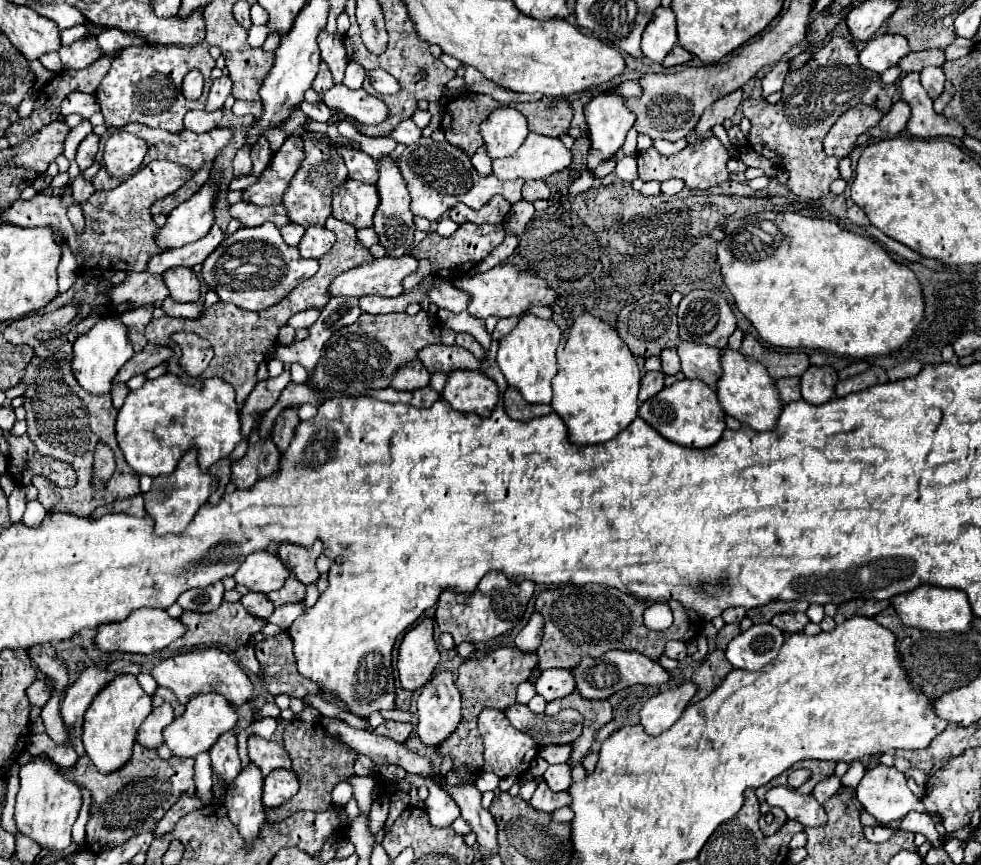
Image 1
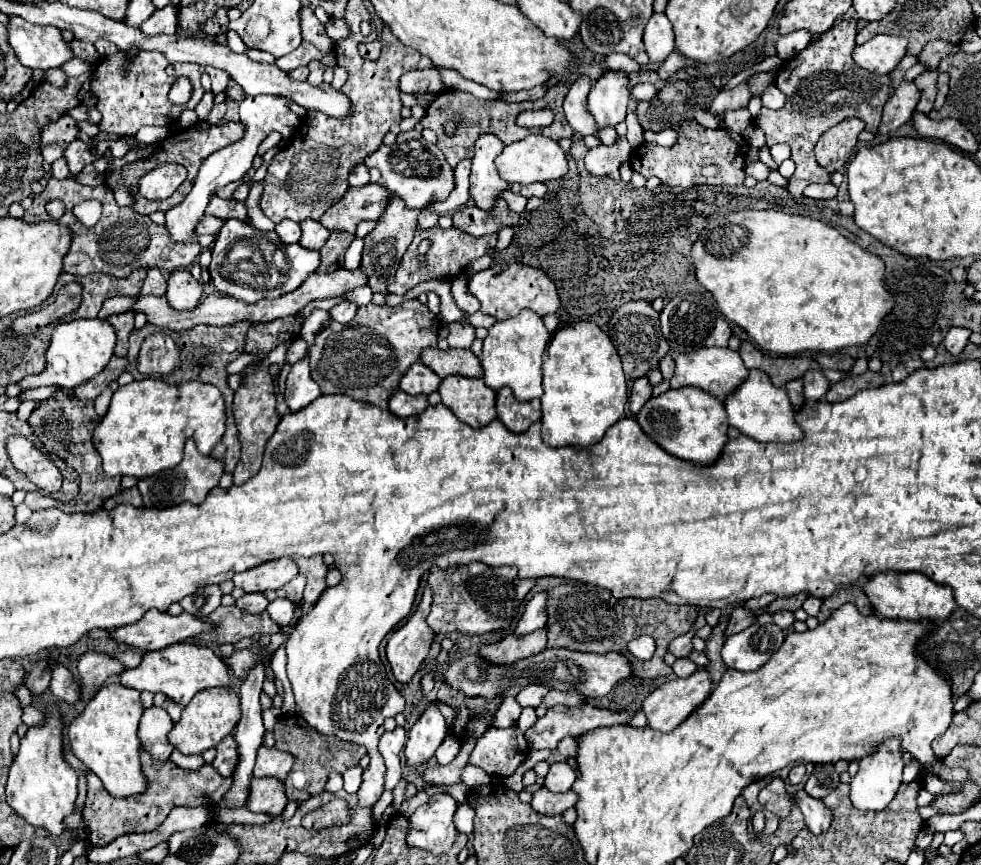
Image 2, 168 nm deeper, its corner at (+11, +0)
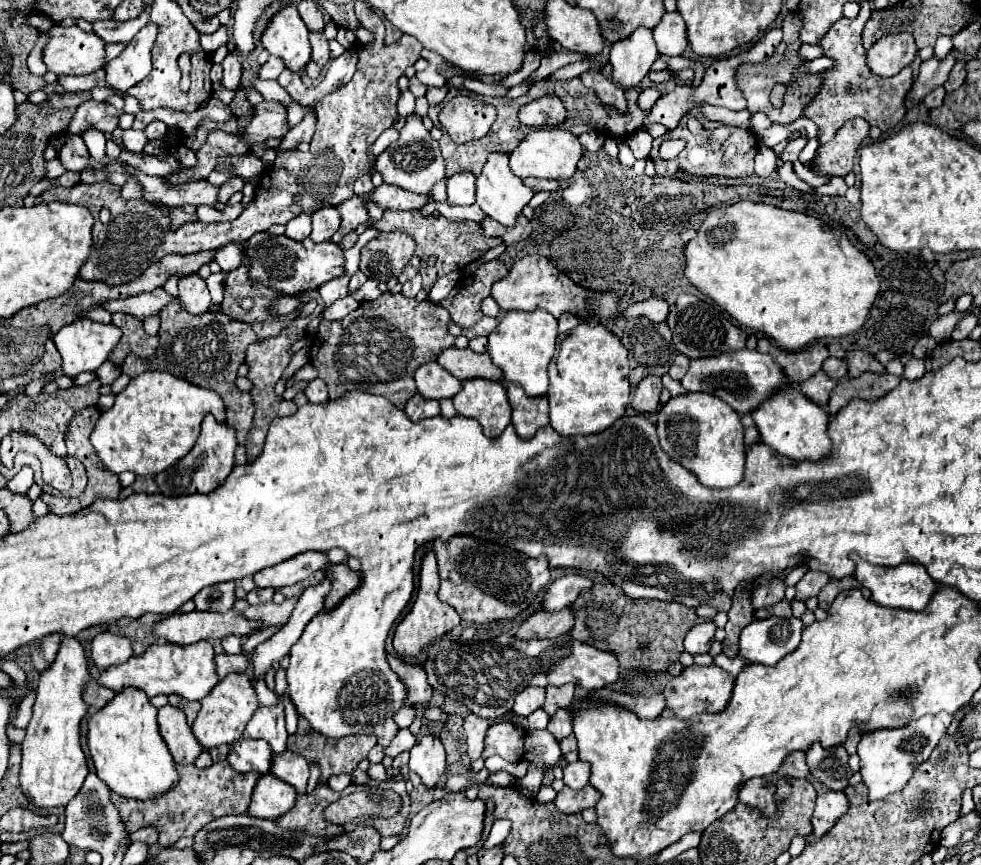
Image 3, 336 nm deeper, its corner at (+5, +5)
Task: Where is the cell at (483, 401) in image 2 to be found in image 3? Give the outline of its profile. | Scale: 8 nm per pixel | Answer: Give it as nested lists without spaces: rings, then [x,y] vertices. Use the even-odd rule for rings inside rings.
[[[483,378],[463,382],[463,392],[453,396],[453,404],[461,416],[475,418],[481,424],[483,434],[489,438],[499,438],[511,422],[507,390],[501,382]]]

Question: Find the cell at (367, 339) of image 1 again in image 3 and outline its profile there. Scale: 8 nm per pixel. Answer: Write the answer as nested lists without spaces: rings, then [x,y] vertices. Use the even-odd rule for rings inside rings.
[[[381,294],[377,300],[361,302],[359,308],[347,314],[343,320],[321,322],[319,332],[315,334],[311,344],[311,364],[319,370],[319,378],[327,384],[331,400],[337,400],[343,394],[359,388],[361,392],[381,394],[397,408],[405,408],[407,400],[417,394],[417,386],[413,380],[415,370],[427,362],[437,360],[437,356],[445,348],[453,346],[455,336],[451,336],[447,330],[449,322],[449,312],[427,300],[417,302],[415,298],[405,298],[403,294]]]

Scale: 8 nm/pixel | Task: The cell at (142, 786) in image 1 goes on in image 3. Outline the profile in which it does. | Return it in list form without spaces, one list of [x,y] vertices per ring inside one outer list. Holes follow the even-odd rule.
[[[217,762],[207,770],[199,770],[193,764],[177,766],[177,772],[181,774],[179,784],[153,800],[127,800],[111,794],[113,804],[119,808],[127,830],[135,832],[147,824],[155,824],[155,828],[159,830],[159,844],[165,848],[173,846],[181,836],[195,836],[201,828],[205,828],[205,824],[215,818],[227,814],[245,814],[251,802],[251,792],[259,778],[257,772],[235,772],[229,762]]]

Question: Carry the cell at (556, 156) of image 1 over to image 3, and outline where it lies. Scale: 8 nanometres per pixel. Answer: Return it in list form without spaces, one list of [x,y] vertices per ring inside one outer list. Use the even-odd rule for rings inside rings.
[[[541,128],[531,130],[525,140],[511,152],[511,170],[519,178],[571,178],[577,170],[577,162],[583,158],[583,146],[577,140],[575,134],[563,130],[563,128]]]

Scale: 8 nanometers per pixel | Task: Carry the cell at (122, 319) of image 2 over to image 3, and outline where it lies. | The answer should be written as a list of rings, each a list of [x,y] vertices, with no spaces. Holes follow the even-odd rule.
[[[113,314],[113,324],[117,328],[121,328],[121,332],[123,332],[117,348],[109,354],[109,360],[115,366],[121,366],[125,356],[131,352],[143,359],[153,358],[157,344],[159,344],[159,338],[147,336],[141,320],[137,320],[135,316],[127,316],[127,314]]]

